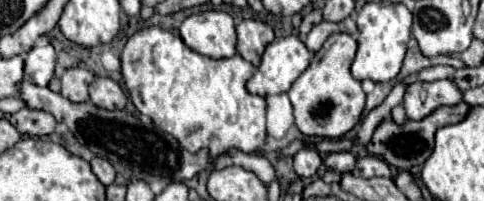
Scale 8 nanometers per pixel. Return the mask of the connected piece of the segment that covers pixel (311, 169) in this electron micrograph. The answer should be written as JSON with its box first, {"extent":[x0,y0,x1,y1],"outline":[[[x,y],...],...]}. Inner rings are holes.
{"extent":[293,150,321,178],"outline":[[[299,150],[293,156],[293,168],[295,168],[297,176],[301,176],[301,178],[317,176],[319,166],[321,166],[321,158],[315,150]]]}

